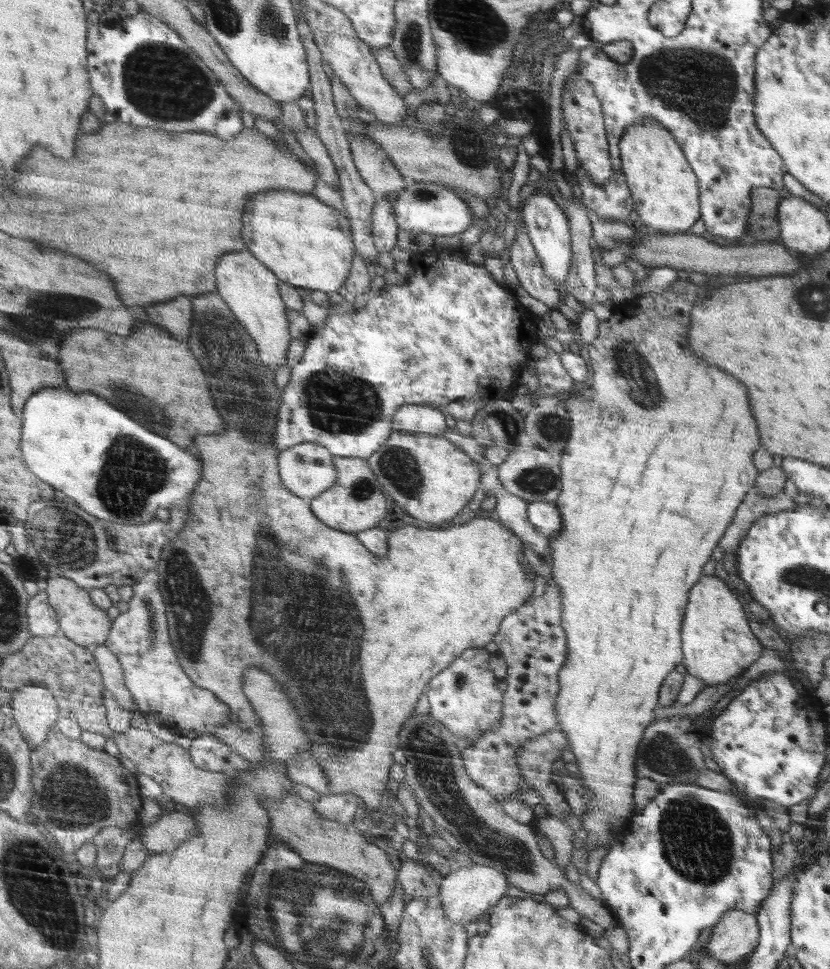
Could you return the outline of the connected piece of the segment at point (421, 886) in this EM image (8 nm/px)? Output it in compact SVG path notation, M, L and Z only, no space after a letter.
M412 859L402 860L397 870L398 886L414 898L437 896L438 884L430 876L422 876L422 864Z

